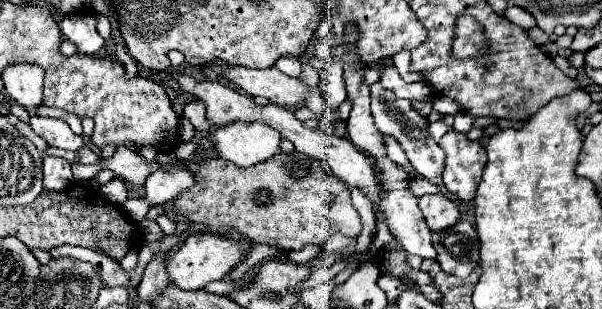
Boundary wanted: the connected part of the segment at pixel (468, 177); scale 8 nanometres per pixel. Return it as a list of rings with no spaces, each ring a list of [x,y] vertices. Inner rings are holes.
[[[447,131],[441,141],[445,151],[443,183],[461,201],[471,201],[475,197],[475,187],[481,179],[487,155],[479,141],[469,141],[465,133]]]

